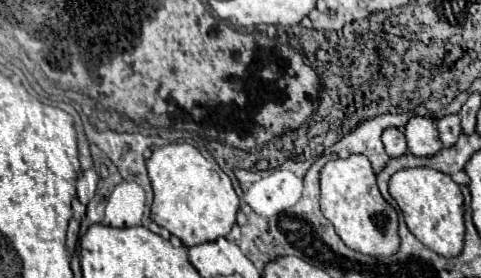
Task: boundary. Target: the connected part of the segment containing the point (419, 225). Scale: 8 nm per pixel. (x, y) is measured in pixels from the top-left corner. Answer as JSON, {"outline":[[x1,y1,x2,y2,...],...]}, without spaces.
{"outline":[[414,167,396,171,388,183,392,199,396,199,404,221,416,239,420,239,426,247,436,251,442,257,454,257,462,251,464,245,464,209,462,209,462,193,460,187,442,171,430,167]]}

